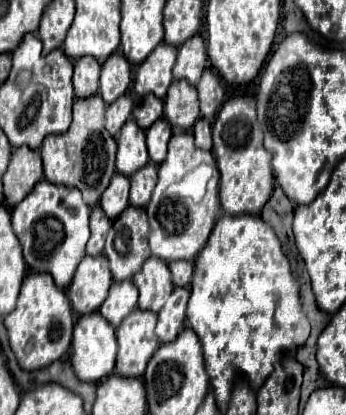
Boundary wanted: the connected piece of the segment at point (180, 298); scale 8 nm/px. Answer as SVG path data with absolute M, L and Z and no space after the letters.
M175 286L171 296L167 298L165 306L159 310L157 336L161 342L173 340L183 330L187 300L189 300L189 288L187 286Z

